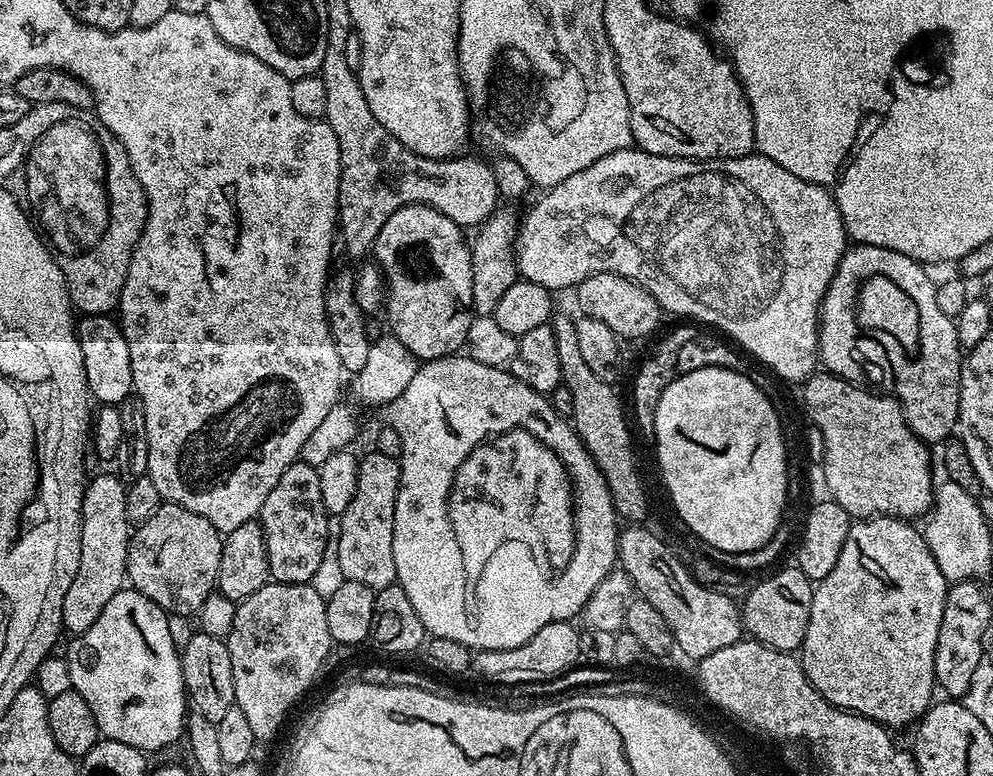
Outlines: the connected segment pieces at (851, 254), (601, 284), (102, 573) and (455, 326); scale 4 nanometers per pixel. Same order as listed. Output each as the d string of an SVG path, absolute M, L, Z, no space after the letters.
M856 244L855 246L849 247L847 251L845 251L843 258L840 259L840 265L838 266L838 270L834 274L834 278L832 279L832 281L830 282L830 286L826 290L826 294L824 295L824 301L822 301L820 304L820 347L818 349L819 363L823 365L823 367L827 369L827 371L831 372L832 375L840 376L844 380L851 380L854 384L859 384L861 386L869 384L872 386L879 386L881 389L884 390L888 390L888 387L890 387L892 384L893 390L891 389L891 391L894 393L895 399L898 401L900 408L904 412L904 420L907 422L909 428L911 428L912 433L917 436L919 440L923 440L925 442L933 442L932 440L937 440L937 442L943 442L949 439L949 437L951 437L953 433L957 431L957 420L959 418L959 390L960 370L962 361L962 345L959 340L959 335L958 333L956 333L957 321L953 319L953 317L942 314L942 309L938 307L938 298L936 297L936 285L937 281L933 279L933 277L930 275L929 269L925 267L925 265L921 264L919 260L912 260L906 254L898 254L894 250L886 250L885 248L879 248L878 246L870 246L869 244Z
M613 272L606 274L594 274L586 278L574 289L576 304L583 315L594 318L598 322L606 322L610 330L621 341L640 340L648 336L660 324L662 309L660 303L645 290L642 285L636 284L633 280L622 278Z
M95 476L89 479L84 489L84 501L81 514L80 555L82 563L77 569L76 579L65 592L61 603L61 619L65 629L75 634L83 634L96 621L108 600L121 589L122 578L127 569L127 553L130 544L130 525L126 518L126 484L116 476Z
M407 204L406 207L399 208L390 214L390 218L386 218L386 226L378 230L374 260L382 269L386 285L386 311L388 310L388 320L392 323L390 332L421 362L440 360L444 356L459 353L468 343L468 331L474 315L474 278L472 250L469 241L464 241L464 236L465 229L429 204Z

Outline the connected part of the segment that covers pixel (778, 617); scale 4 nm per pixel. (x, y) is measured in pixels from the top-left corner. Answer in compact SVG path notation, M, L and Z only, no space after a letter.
M795 566L784 568L773 576L765 578L761 584L756 584L748 592L744 604L742 600L743 631L753 640L759 640L761 644L777 648L780 652L795 653L803 645L806 626L810 622L810 602L812 601L813 581L802 574L802 570Z

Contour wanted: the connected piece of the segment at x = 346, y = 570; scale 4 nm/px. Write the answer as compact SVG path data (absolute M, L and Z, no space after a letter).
M369 450L359 457L357 490L343 515L342 536L338 538L338 562L345 580L379 585L395 573L392 547L394 546L394 506L400 489L400 461L386 458L386 454Z

